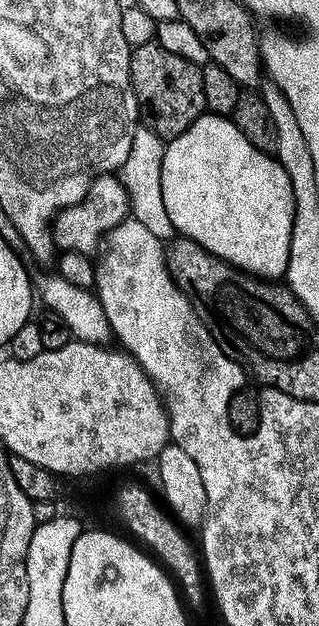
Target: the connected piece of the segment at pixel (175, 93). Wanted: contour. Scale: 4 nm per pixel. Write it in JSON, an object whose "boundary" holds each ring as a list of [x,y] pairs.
{"boundary":[[[159,43],[144,44],[137,47],[132,53],[132,89],[136,91],[138,112],[146,119],[147,127],[151,128],[162,138],[171,138],[185,132],[189,124],[205,111],[204,103],[204,77],[201,69],[178,54],[168,52],[160,47]]]}

